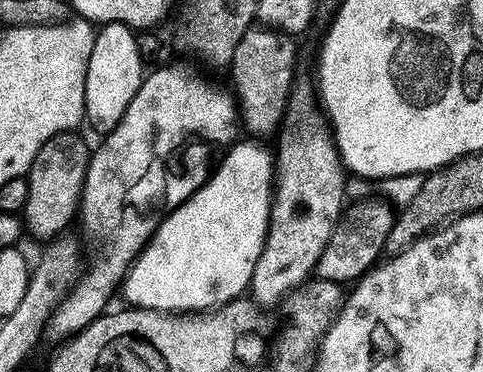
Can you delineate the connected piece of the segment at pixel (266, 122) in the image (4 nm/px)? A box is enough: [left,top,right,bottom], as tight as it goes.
[228,24,298,140]

